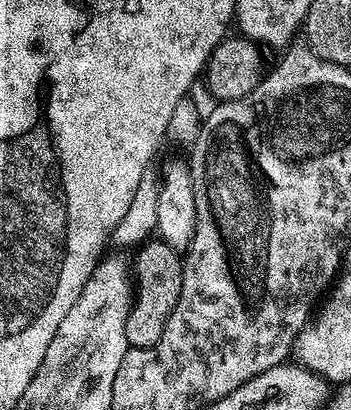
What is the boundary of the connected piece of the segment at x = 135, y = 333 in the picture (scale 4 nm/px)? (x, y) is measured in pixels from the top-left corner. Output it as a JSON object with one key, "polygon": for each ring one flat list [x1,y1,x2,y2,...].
{"polygon":[[149,239,143,242,135,250,135,253,136,258,133,259,132,265,130,261,130,281,134,286,134,296,126,315,126,339,131,348,145,349,146,347,154,347,154,343,158,343,158,339,162,339,162,331,166,327,174,307,180,302,184,263,181,254,177,250,171,249,162,239]]}

